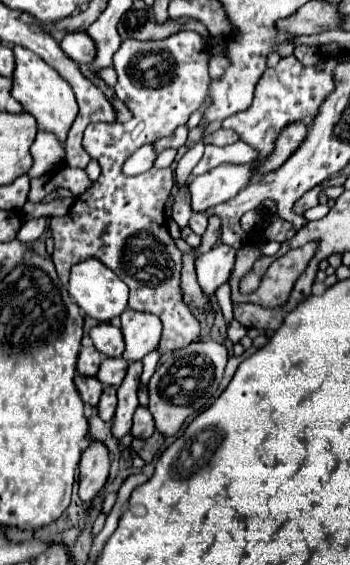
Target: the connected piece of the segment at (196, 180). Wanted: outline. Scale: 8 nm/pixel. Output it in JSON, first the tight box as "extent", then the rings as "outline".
{"extent":[190,165,252,213],"outline":[[[220,165],[200,177],[192,177],[190,207],[196,213],[204,213],[210,207],[232,199],[252,179],[252,165]]]}

